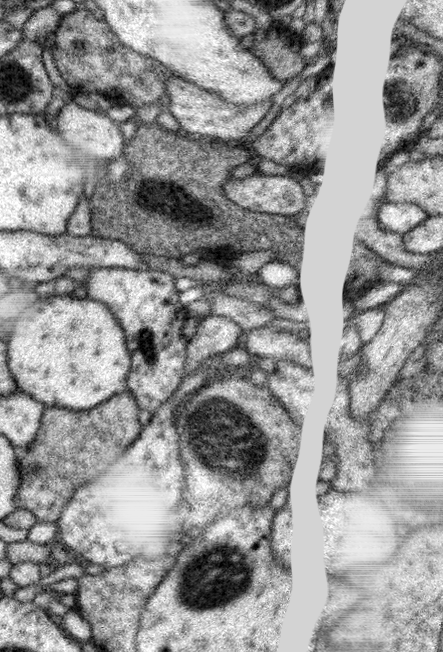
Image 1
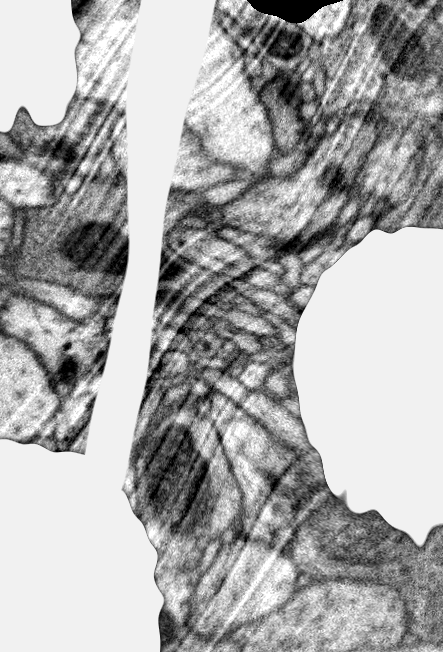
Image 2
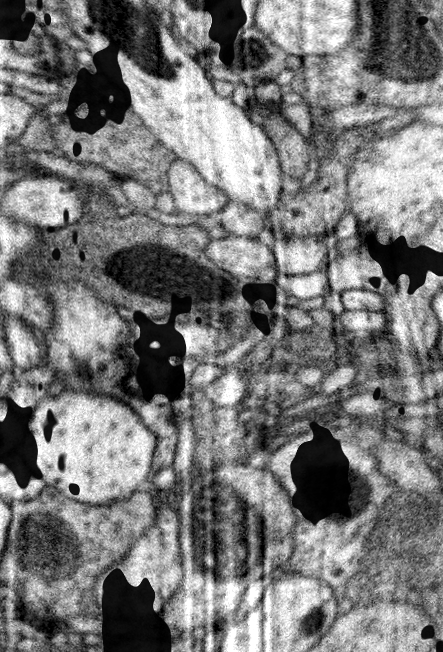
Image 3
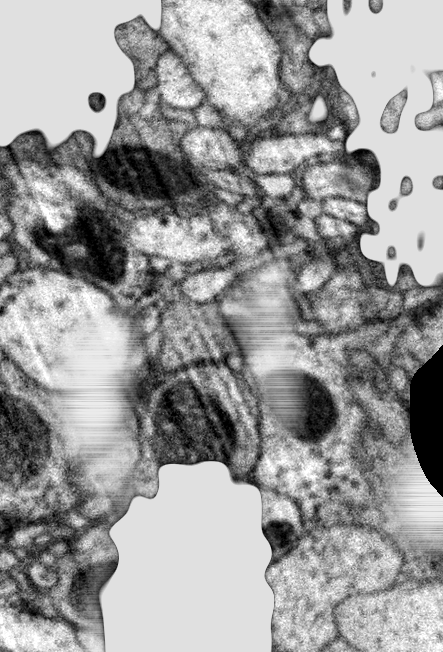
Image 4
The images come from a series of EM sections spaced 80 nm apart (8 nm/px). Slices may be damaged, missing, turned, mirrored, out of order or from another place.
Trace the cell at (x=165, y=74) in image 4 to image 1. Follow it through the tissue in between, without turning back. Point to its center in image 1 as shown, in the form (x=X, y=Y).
(x=200, y=112)

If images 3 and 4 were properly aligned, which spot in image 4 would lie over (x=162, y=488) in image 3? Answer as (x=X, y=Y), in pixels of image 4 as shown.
(x=131, y=377)

